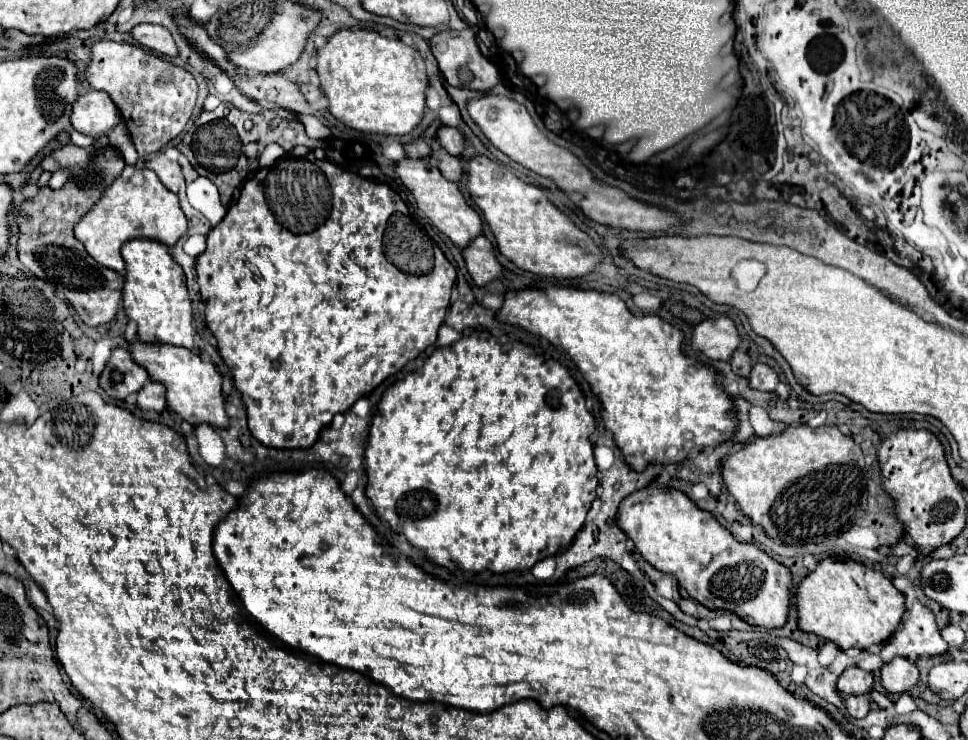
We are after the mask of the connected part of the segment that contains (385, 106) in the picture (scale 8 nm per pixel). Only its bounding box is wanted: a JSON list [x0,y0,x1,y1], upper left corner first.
[316,29,426,135]

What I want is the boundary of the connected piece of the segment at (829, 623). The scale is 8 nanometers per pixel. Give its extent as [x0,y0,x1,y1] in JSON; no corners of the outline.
[796,557,904,651]

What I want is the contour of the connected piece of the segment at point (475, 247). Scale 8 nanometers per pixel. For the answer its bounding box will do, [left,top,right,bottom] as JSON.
[462,235,502,285]

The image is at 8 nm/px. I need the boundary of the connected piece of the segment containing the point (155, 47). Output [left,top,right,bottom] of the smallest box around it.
[130,23,178,57]

